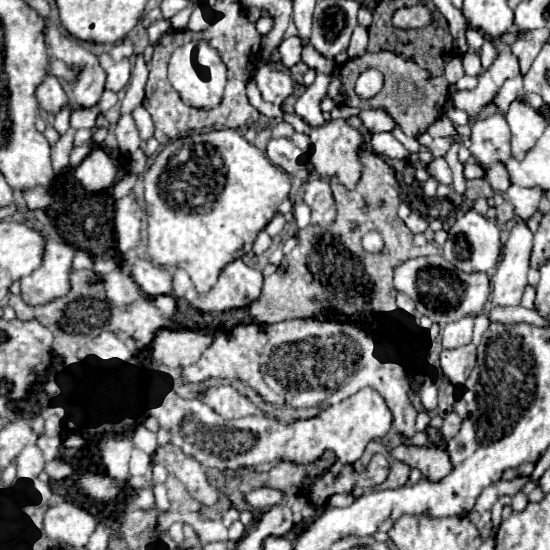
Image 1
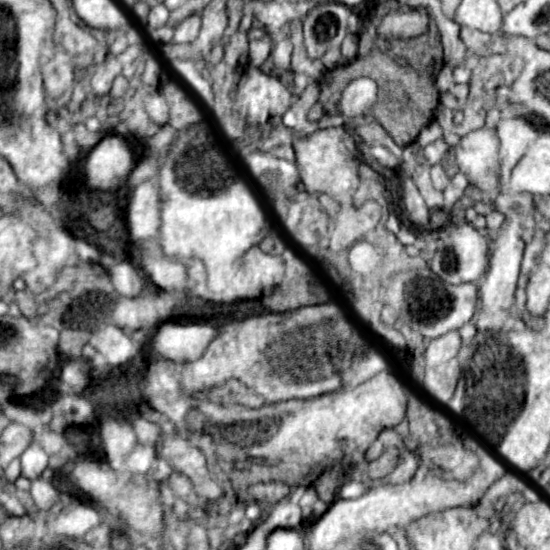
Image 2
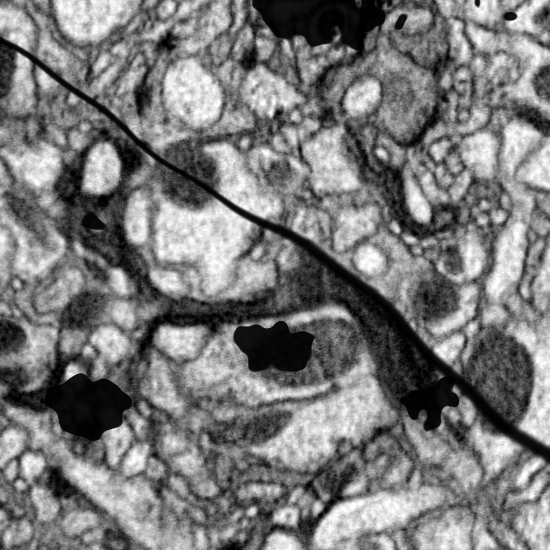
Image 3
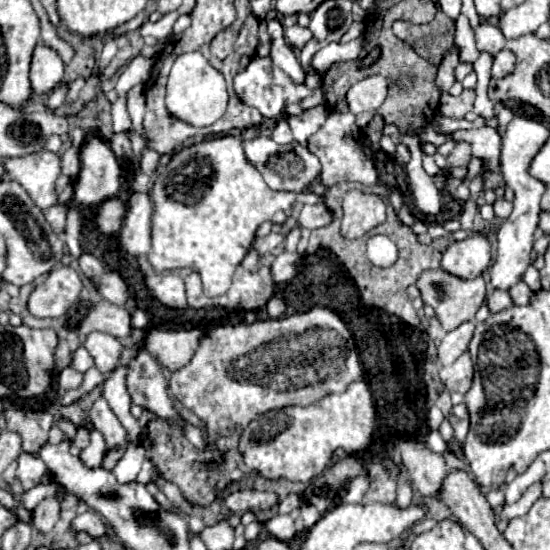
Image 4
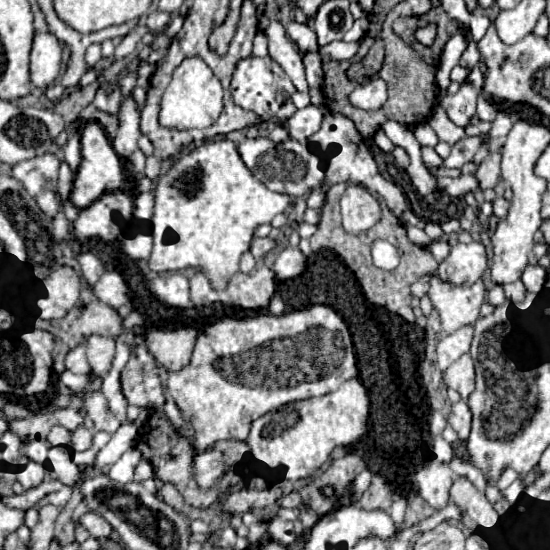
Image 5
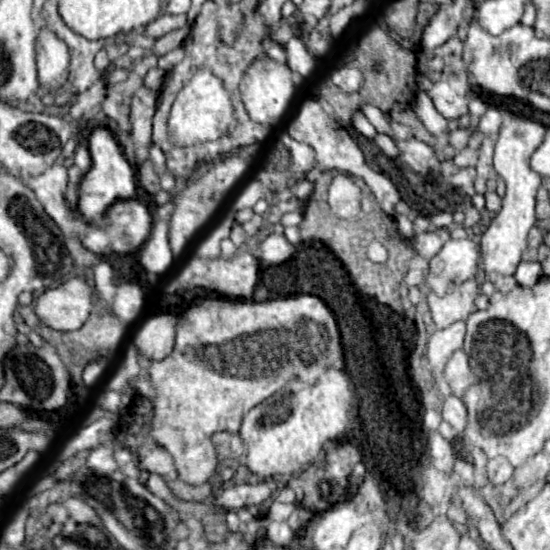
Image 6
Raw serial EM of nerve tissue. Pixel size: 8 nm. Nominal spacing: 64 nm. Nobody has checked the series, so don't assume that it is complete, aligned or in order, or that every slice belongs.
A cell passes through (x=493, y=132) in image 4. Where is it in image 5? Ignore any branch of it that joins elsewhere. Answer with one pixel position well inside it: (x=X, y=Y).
(x=447, y=131)

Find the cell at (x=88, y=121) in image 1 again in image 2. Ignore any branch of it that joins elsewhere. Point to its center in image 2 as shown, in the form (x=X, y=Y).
(x=88, y=110)

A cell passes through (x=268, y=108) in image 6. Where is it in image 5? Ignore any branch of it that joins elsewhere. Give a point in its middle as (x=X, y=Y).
(x=259, y=84)

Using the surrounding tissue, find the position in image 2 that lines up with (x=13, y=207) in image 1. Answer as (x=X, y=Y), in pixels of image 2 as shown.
(x=20, y=200)

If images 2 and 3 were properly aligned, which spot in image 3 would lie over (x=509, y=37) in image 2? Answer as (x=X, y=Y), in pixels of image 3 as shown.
(x=514, y=34)

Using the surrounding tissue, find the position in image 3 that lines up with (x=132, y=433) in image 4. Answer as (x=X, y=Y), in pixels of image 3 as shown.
(x=136, y=428)

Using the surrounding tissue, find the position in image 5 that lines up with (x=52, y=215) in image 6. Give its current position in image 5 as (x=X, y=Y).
(x=43, y=208)

